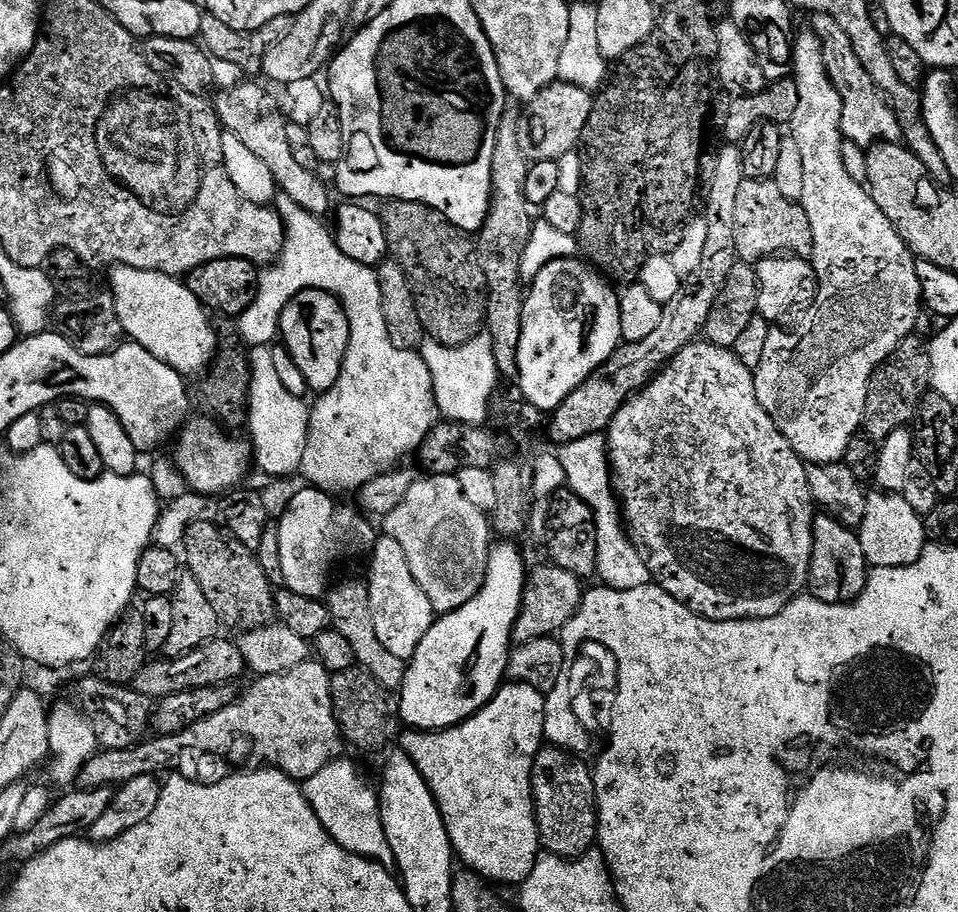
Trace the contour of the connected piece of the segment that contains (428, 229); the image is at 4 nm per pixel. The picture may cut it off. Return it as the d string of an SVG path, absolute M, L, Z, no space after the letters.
M389 200L379 209L378 215L386 230L388 251L404 267L408 279L412 281L414 302L418 306L420 321L425 333L431 339L453 348L470 342L481 335L486 324L486 306L488 305L488 283L482 274L480 259L476 253L473 237L469 233L455 228L441 212L430 206L405 200Z

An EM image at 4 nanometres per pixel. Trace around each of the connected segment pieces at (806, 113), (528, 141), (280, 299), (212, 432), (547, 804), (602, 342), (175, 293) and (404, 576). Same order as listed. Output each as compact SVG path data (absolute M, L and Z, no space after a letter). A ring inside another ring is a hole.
M805 30L805 32L797 31L795 33L792 46L792 68L798 86L798 110L794 110L790 134L794 138L794 142L798 142L798 151L802 154L803 175L802 198L798 202L806 210L806 218L810 218L810 230L812 231L810 259L812 267L816 270L818 287L816 289L816 301L812 303L810 309L812 317L808 320L808 328L802 329L801 332L787 332L784 326L769 327L766 351L762 354L762 362L754 369L754 375L758 402L762 402L762 410L766 410L766 414L770 414L770 418L774 418L774 426L778 426L778 430L788 439L790 446L798 453L801 460L809 465L832 464L836 461L843 461L850 440L861 431L864 423L864 411L866 410L866 382L872 377L872 371L900 343L916 332L916 323L922 314L923 290L919 284L918 270L916 269L917 257L912 255L912 251L906 246L906 242L902 242L902 238L894 230L894 226L886 218L886 214L882 214L882 210L878 210L878 206L867 187L864 184L854 182L854 178L850 178L850 174L846 174L846 166L842 166L842 146L844 145L844 140L840 134L842 98L838 94L834 82L828 77L828 71L824 65L824 55L822 54L822 42L816 37L815 32Z
M557 82L549 84L532 100L527 101L528 116L522 120L522 147L529 161L555 160L573 151L581 143L584 127L592 113L594 96L589 89Z
M277 195L274 207L284 223L284 248L276 263L267 265L261 271L254 302L238 318L238 335L248 346L267 341L264 339L268 332L275 333L280 327L282 310L295 298L297 292L305 288L329 292L344 307L350 326L350 342L338 382L334 382L334 386L317 399L320 401L316 405L311 405L306 454L302 454L299 475L305 476L308 479L305 481L311 487L320 488L323 492L355 493L363 484L378 478L383 472L393 471L403 461L400 460L403 456L408 456L411 452L413 455L430 434L432 427L438 423L434 382L419 351L400 348L392 341L392 331L386 326L386 318L382 314L382 290L378 286L376 268L354 262L354 258L346 258L346 254L342 254L342 250L336 245L333 229L329 225L327 228L321 217L302 210L302 206L298 206L298 202L294 202L289 196Z
M189 419L180 429L178 439L175 441L177 444L174 461L191 491L199 492L209 498L216 498L235 489L239 485L236 483L247 474L248 467L250 469L253 467L254 449L247 439L239 440L236 437L239 435L229 434L216 420L196 419L200 420Z
M559 746L541 747L534 758L532 767L532 795L536 810L536 827L540 830L543 851L553 852L555 856L580 856L593 847L598 840L598 813L593 785L590 783L590 768L583 764L571 751Z
M569 258L566 260L551 260L551 262L530 281L530 287L527 289L524 297L522 338L518 342L518 358L516 359L516 372L518 373L518 377L520 376L520 392L522 394L520 396L523 397L525 401L528 401L529 404L540 408L545 414L555 412L558 405L564 401L571 392L578 390L578 386L582 386L582 382L586 382L586 378L590 378L590 374L594 374L594 370L598 370L598 366L602 366L608 361L610 354L614 354L614 350L620 347L621 343L620 298L617 289L613 287L597 269L589 266L583 259Z
M115 265L111 269L112 285L110 291L114 298L114 306L118 310L118 318L124 327L125 337L131 343L141 344L154 358L166 362L181 376L191 378L195 372L203 373L211 365L218 347L213 321L208 321L209 313L200 302L200 297L194 295L183 279L167 276L161 272L138 270L130 266Z
M387 534L381 535L370 553L370 559L372 565L368 568L366 583L370 590L374 630L390 654L395 654L401 662L407 662L418 650L422 638L426 638L432 625L434 613L430 598L422 594L422 586L418 586L414 574L410 574L410 562L406 562L406 554L402 551L402 546L394 542L394 538Z

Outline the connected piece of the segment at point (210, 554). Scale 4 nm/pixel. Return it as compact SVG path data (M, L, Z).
M198 519L187 529L182 543L182 560L187 571L202 586L225 629L237 628L237 633L243 634L267 627L277 619L274 586L262 574L256 553L242 546L227 528L209 520Z

